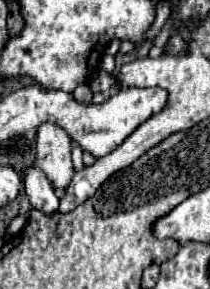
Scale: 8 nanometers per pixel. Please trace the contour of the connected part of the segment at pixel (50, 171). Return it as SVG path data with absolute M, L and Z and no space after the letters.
M42 123L38 127L34 165L46 175L54 189L66 189L74 175L70 147L72 141L62 127L54 123Z

